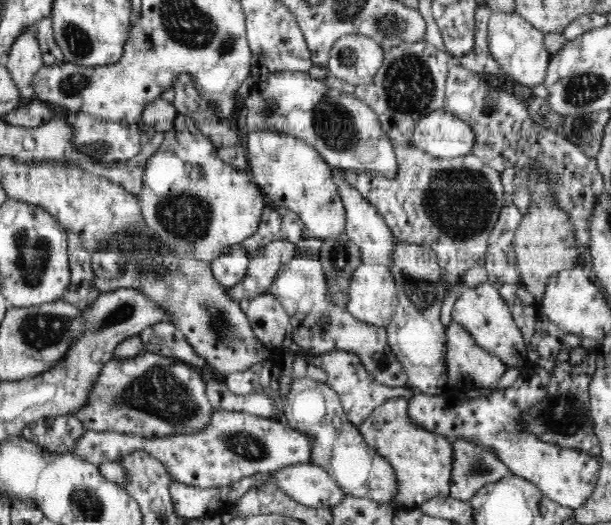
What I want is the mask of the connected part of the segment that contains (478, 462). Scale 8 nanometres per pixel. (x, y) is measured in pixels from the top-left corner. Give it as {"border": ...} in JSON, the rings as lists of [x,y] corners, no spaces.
{"border":[[[462,438],[452,444],[452,471],[450,471],[450,496],[458,500],[469,500],[484,484],[494,483],[510,475],[509,467],[498,456],[481,445],[466,442]]]}

